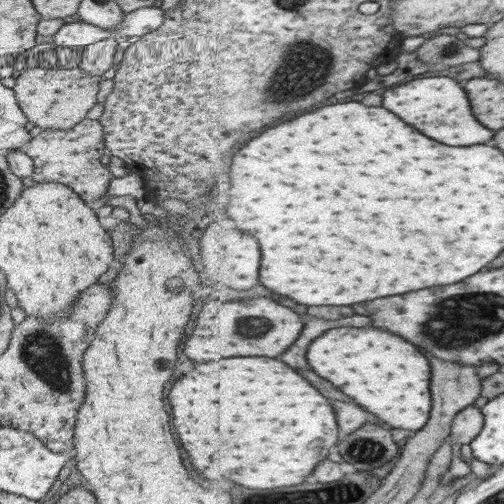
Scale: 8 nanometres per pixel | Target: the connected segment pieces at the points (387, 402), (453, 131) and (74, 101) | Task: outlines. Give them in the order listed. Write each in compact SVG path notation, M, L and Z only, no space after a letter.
M333 328L317 338L309 348L313 370L343 388L369 412L389 422L393 428L411 433L425 429L431 414L431 366L417 346L401 336L377 328Z
M447 76L421 78L421 80L409 82L409 84L391 88L385 92L383 106L387 106L387 110L399 114L405 122L411 122L411 126L415 126L423 134L427 134L443 144L449 144L449 146L485 144L487 140L493 138L493 130L485 128L473 116L469 96L463 90L463 86Z
M27 64L15 78L12 92L19 109L25 115L27 121L43 129L67 130L93 108L99 90L101 76L93 76L85 73L79 67L65 69L46 69Z

